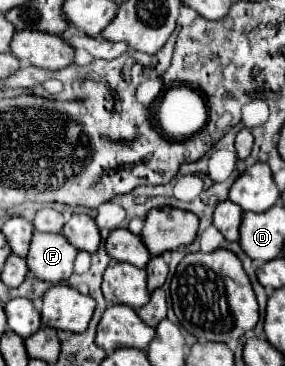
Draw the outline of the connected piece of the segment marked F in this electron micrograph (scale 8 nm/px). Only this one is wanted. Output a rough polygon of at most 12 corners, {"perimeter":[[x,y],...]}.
{"perimeter":[[35,231],[27,267],[63,283],[77,249],[61,233]]}

